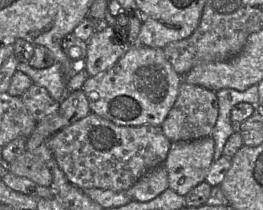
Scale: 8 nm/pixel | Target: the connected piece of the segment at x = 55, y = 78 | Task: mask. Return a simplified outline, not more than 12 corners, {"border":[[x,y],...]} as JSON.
{"border":[[19,61],[17,71],[58,102],[69,93],[56,62],[36,69]]}

